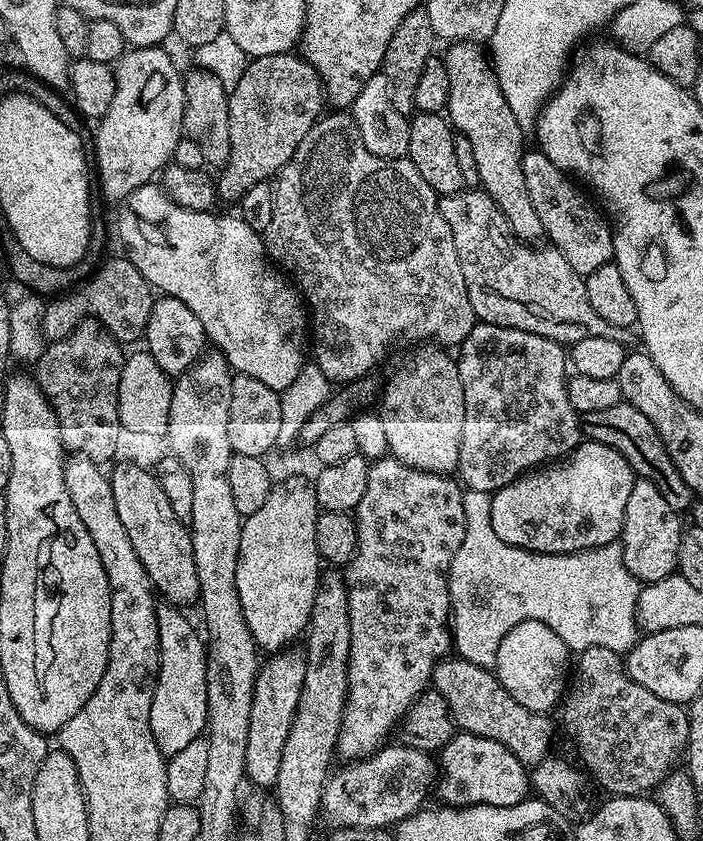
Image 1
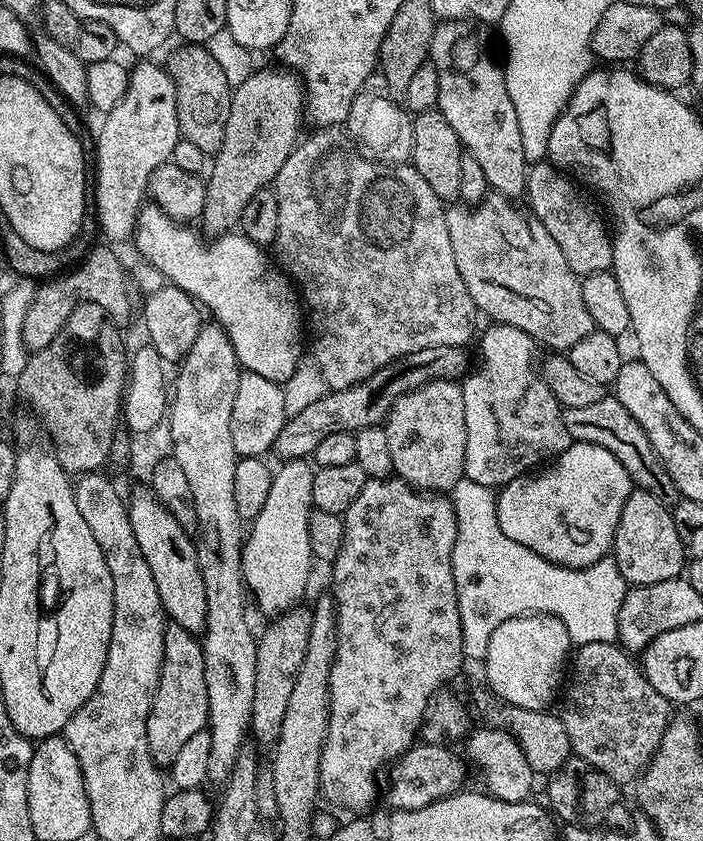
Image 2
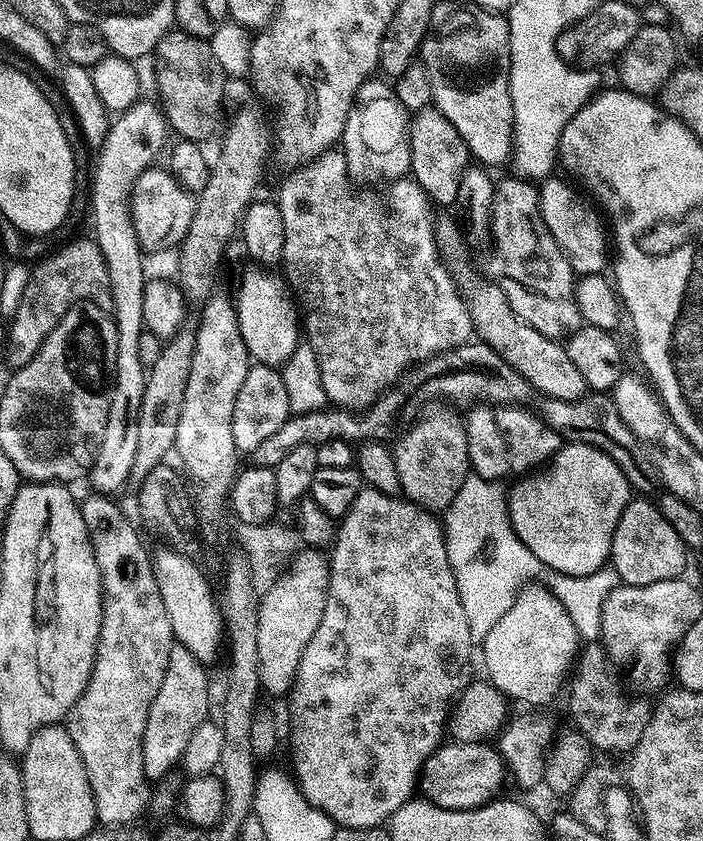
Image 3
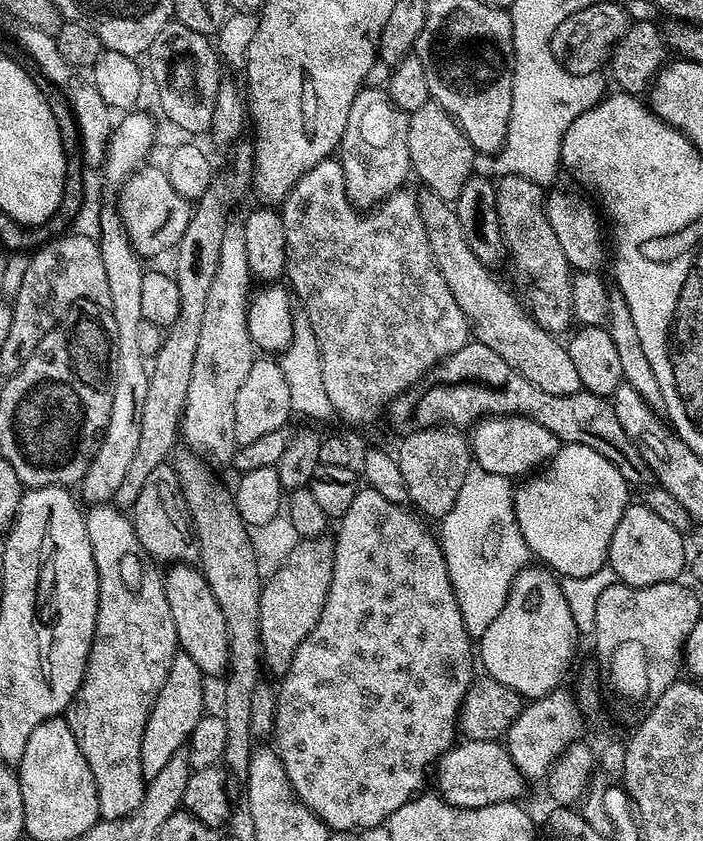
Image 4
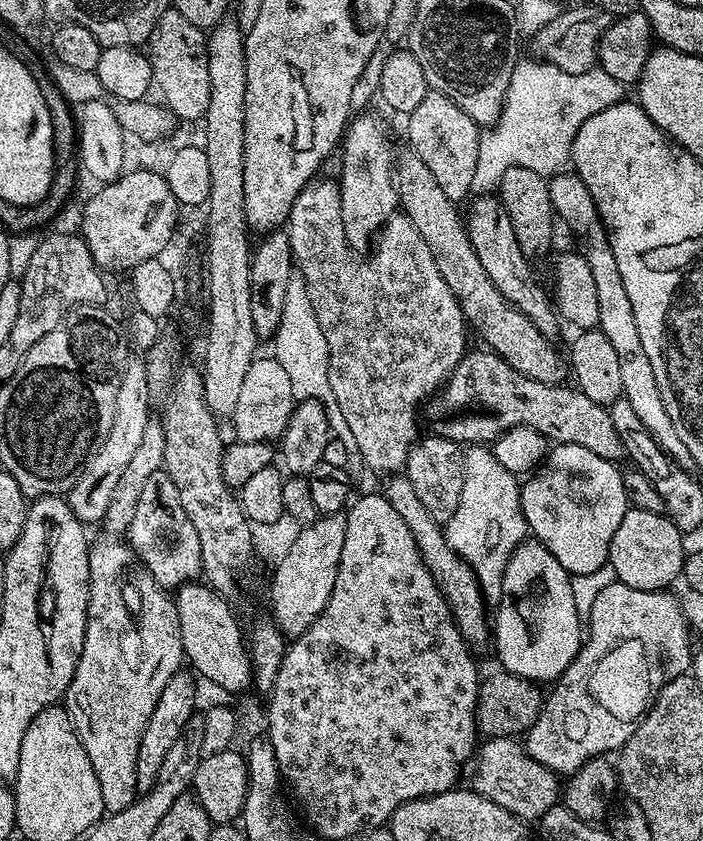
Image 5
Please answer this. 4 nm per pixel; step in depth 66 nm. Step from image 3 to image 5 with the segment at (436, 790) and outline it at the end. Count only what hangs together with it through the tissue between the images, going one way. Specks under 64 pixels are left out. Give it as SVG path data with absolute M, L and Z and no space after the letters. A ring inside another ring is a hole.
M494 736L479 745L474 757L476 773L472 776L471 787L490 802L501 804L505 810L521 821L539 821L551 808L557 807L562 796L562 780L557 773L542 766L529 756L525 745L507 736Z

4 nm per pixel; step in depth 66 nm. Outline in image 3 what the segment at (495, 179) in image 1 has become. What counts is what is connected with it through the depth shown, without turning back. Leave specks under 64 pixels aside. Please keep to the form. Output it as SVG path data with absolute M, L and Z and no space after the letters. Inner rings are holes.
M439 2L430 16L428 33L421 42L419 63L426 66L430 78L432 104L462 134L473 161L496 170L499 164L508 164L512 158L512 131L514 106L510 98L510 30L508 17L494 12L482 12L471 6Z

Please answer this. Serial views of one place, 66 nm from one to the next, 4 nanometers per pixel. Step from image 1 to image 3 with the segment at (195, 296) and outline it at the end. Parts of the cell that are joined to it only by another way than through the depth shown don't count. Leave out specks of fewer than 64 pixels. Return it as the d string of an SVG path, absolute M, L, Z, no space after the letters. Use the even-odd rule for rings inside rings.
M264 266L251 267L245 270L240 289L234 295L242 338L246 342L249 357L255 363L283 366L302 343L302 316L293 293L279 275L276 277L272 273L275 271Z

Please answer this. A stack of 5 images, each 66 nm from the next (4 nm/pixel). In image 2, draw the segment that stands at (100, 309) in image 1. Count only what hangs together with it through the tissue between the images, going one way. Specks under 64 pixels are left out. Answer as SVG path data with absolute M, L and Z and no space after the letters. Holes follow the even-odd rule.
M93 246L83 257L84 264L77 266L73 272L53 275L39 285L26 312L22 325L22 342L29 353L46 350L54 338L66 327L66 318L80 304L97 304L108 314L112 323L124 326L132 316L132 284L124 273L124 264L108 248Z

